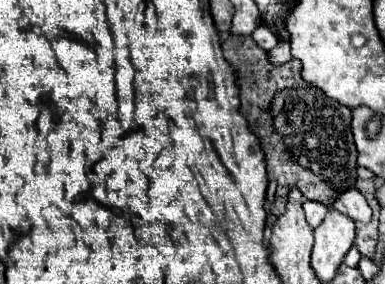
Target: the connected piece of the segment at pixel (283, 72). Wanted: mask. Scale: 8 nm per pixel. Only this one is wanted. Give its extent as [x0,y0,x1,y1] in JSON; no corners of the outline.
[222,37,356,217]

